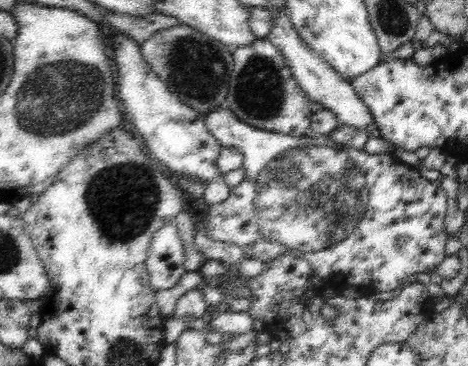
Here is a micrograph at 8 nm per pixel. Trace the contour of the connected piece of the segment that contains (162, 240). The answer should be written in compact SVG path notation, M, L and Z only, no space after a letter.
M176 222L164 225L151 238L146 270L154 292L173 287L185 273L183 241L177 234Z

